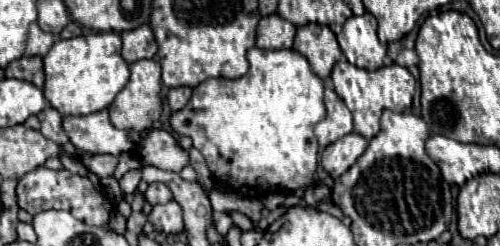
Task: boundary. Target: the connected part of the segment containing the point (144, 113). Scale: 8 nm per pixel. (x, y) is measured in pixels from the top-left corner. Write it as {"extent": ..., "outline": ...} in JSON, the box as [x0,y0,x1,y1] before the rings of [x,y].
{"extent":[109,60,163,132],"outline":[[[139,60],[131,64],[131,78],[127,86],[117,94],[113,104],[109,106],[111,122],[117,128],[127,128],[131,132],[141,132],[151,128],[161,112],[163,112],[163,100],[161,100],[161,66],[155,60]]]}

